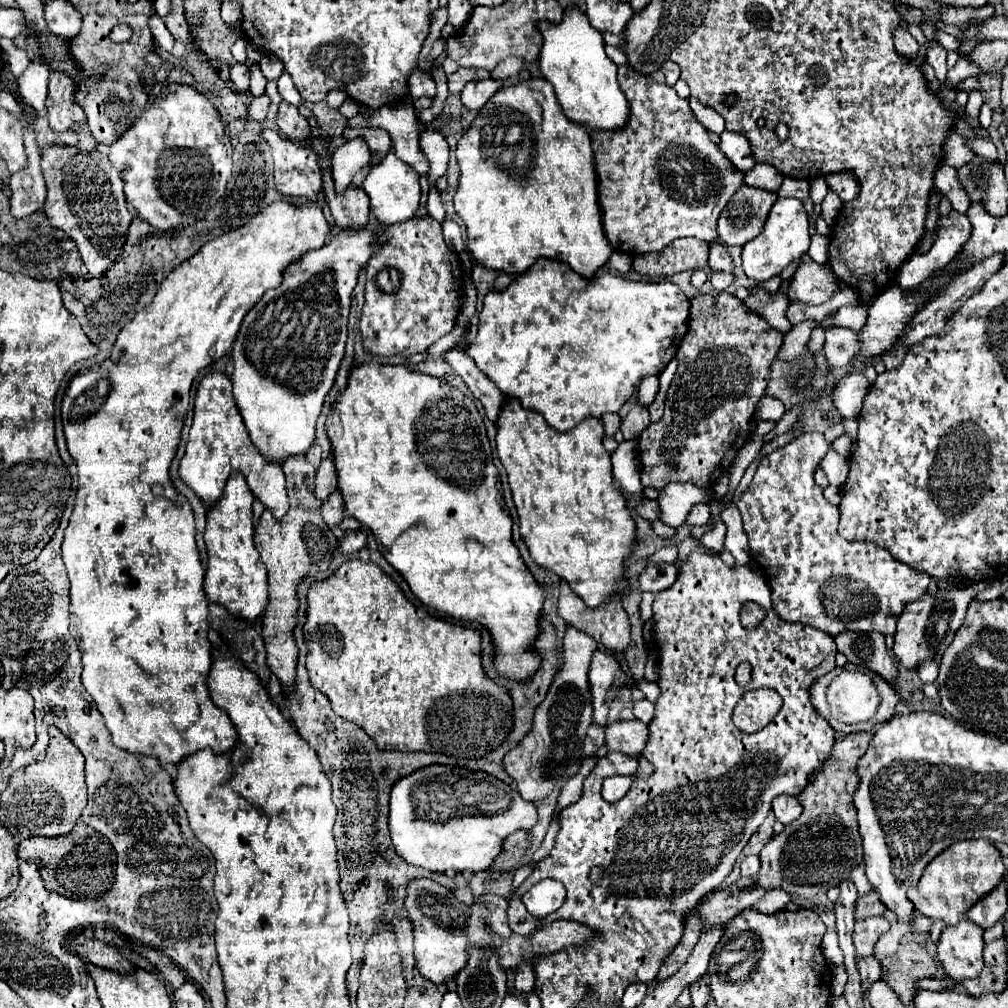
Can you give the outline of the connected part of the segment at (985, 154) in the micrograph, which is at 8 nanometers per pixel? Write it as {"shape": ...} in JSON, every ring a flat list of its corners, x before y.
{"shape":[[972,138,972,140,968,140,968,144,970,144,970,148,974,148,974,150,976,150,976,154,978,154,978,156,982,156,984,160,988,158,990,162,996,162,998,152,996,152,996,146,994,146,990,140]]}

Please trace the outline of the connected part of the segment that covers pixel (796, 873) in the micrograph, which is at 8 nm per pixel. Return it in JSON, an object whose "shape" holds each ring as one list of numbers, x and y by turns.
{"shape":[[858,732,836,742,828,764,824,764,812,776,812,782,806,786,806,790,798,794,798,800,804,808,800,818,762,848,760,872,752,878,740,878,730,888,720,890,698,904,700,910,692,916,698,916,704,922,704,928,712,926,712,922,730,922,742,910,752,908,768,890,780,888,788,894,810,898,848,880,850,872,862,866,862,838,858,834,852,798,860,782,856,762,868,750,872,736,874,732]]}

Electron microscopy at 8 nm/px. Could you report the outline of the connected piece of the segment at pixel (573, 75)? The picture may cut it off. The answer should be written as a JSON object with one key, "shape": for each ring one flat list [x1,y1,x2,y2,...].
{"shape":[[570,6,560,26,540,22,540,32,544,34,540,70,554,86,556,98,568,120,590,130,622,130,630,118,630,104,618,86,616,64,604,52,602,34,590,26,586,14]]}

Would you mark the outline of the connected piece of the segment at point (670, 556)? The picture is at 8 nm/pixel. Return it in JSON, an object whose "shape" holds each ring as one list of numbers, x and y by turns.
{"shape":[[667,546,656,550,656,552,648,559,648,564,660,564,662,562,673,563,677,559,677,546]]}

